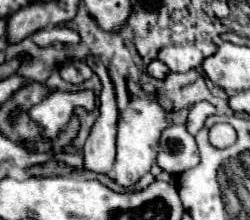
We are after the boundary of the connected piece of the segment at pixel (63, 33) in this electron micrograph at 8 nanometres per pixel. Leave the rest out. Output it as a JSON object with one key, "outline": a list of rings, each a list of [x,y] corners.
{"outline":[[[46,27],[42,31],[36,31],[36,35],[32,35],[32,41],[38,47],[50,47],[54,43],[76,45],[76,43],[80,43],[80,35],[78,35],[78,31],[68,29],[68,27]]]}

